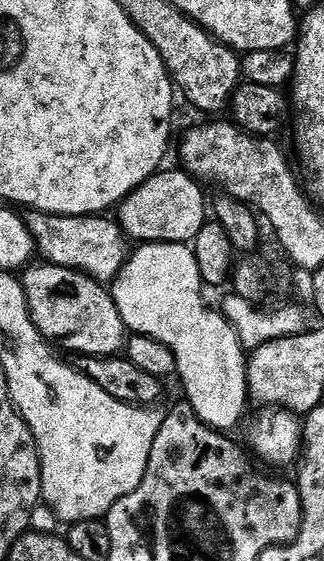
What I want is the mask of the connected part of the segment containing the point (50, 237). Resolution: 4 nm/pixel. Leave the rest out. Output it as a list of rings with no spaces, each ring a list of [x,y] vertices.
[[[32,210],[26,215],[25,221],[35,241],[38,257],[44,263],[78,270],[80,274],[88,274],[96,282],[110,284],[127,263],[129,239],[118,226],[116,219],[107,217],[111,216],[61,216]]]

